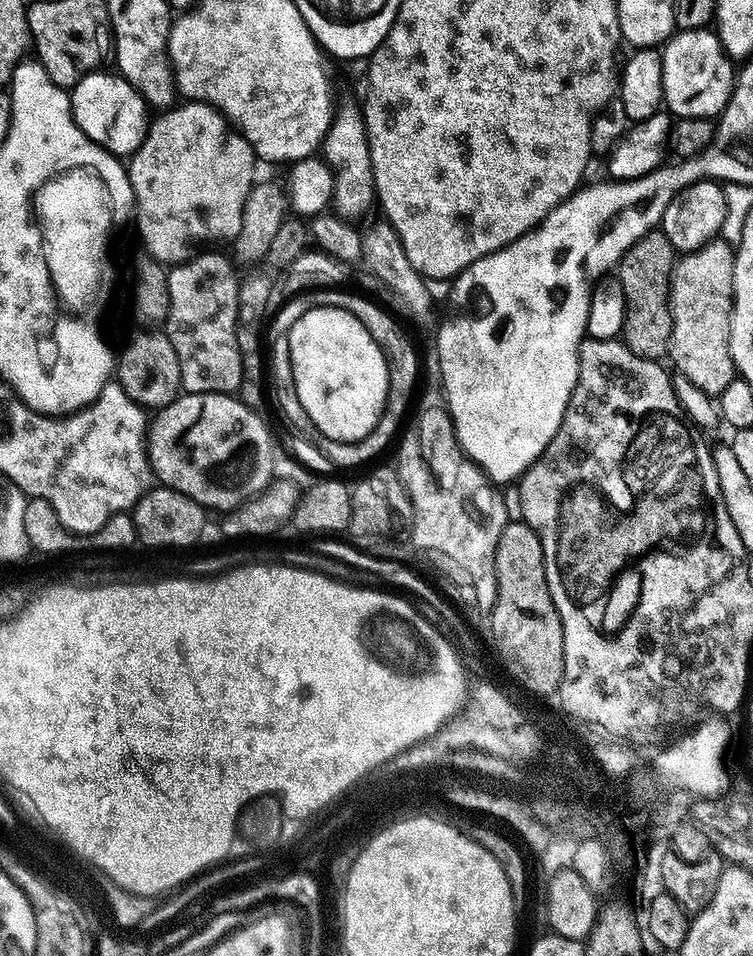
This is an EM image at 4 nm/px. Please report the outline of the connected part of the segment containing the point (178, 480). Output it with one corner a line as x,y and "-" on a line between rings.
184,392
153,416
156,417
153,420
151,417
146,428
148,464
153,477
163,487
186,494
186,498
198,502
205,510
217,508
220,514
227,514
272,483
272,436
264,425
263,415
247,408
235,395
226,392

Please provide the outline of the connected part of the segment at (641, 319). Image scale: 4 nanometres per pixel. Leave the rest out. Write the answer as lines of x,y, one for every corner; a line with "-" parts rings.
662,230
647,232
630,250
624,252
618,265
622,294
626,294
626,318
622,339
638,358
663,361
668,355
672,333
672,270
678,253

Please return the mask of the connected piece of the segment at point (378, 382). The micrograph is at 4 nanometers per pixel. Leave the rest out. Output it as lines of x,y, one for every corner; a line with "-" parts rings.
311,308
288,331
290,362
298,402
326,438
354,442
366,438
384,413
388,397
386,358
358,318
338,308

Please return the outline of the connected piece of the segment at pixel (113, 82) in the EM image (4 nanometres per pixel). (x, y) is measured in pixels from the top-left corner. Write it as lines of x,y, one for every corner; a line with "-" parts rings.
97,70
84,76
70,90
72,113
78,126
98,146
117,158
130,158
142,146
150,123
149,105
144,103
138,90
119,74

